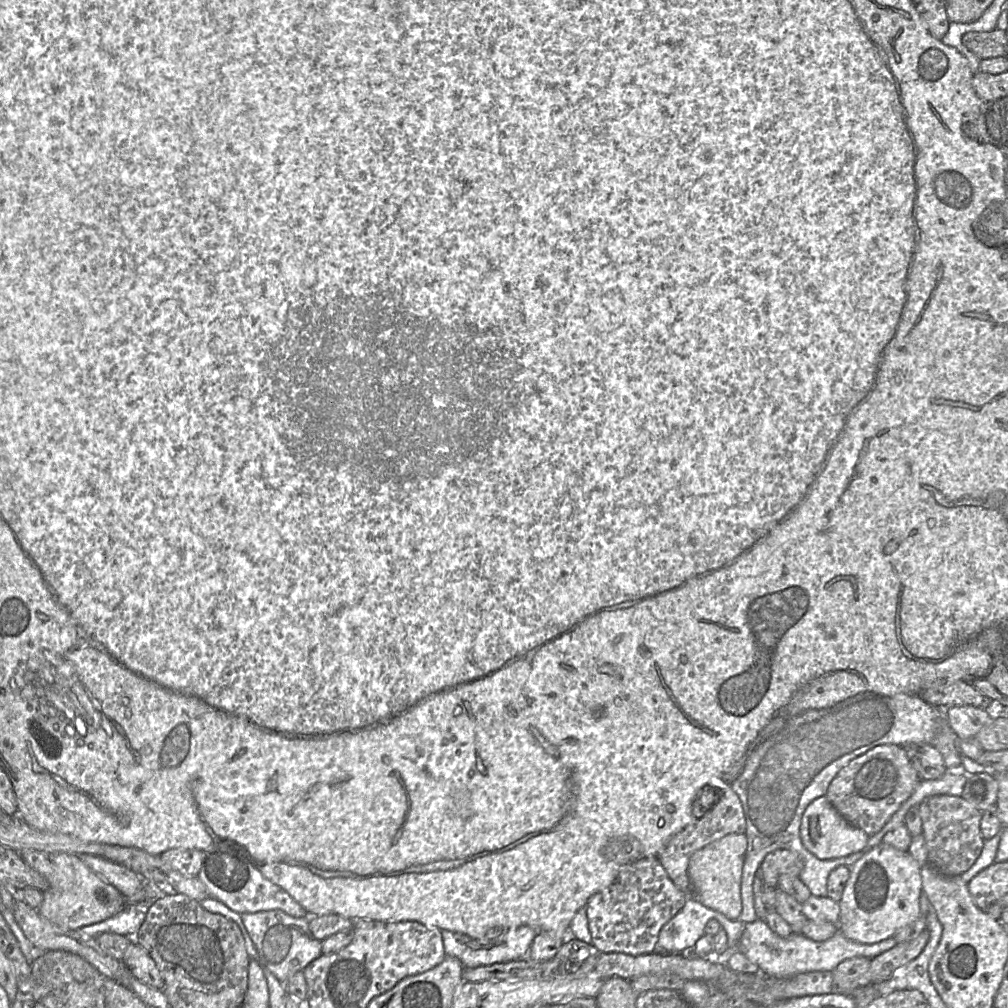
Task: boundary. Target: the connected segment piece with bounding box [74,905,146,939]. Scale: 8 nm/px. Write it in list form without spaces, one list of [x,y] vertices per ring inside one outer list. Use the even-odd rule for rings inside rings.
[[[127,905],[124,910],[104,921],[90,924],[74,931],[83,939],[95,939],[99,934],[104,932],[116,933],[133,938],[139,931],[145,917],[145,906]]]

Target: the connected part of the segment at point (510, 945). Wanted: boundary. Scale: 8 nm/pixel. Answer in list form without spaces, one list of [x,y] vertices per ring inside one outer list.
[[[518,926],[507,930],[489,930],[485,937],[480,939],[448,930],[441,930],[441,933],[446,955],[458,958],[464,968],[477,968],[526,958],[537,935],[537,930],[530,926]]]

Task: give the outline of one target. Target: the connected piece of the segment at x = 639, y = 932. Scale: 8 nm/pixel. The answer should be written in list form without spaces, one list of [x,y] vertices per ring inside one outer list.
[[[645,857],[624,866],[614,882],[595,893],[586,904],[591,944],[605,953],[652,953],[661,929],[683,908],[687,897],[669,878],[658,858]]]

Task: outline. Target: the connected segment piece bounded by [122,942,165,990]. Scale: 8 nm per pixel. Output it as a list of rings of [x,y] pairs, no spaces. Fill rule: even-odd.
[[[132,942],[128,946],[122,960],[132,975],[140,982],[163,990],[165,982],[155,961],[148,952],[136,942]]]

